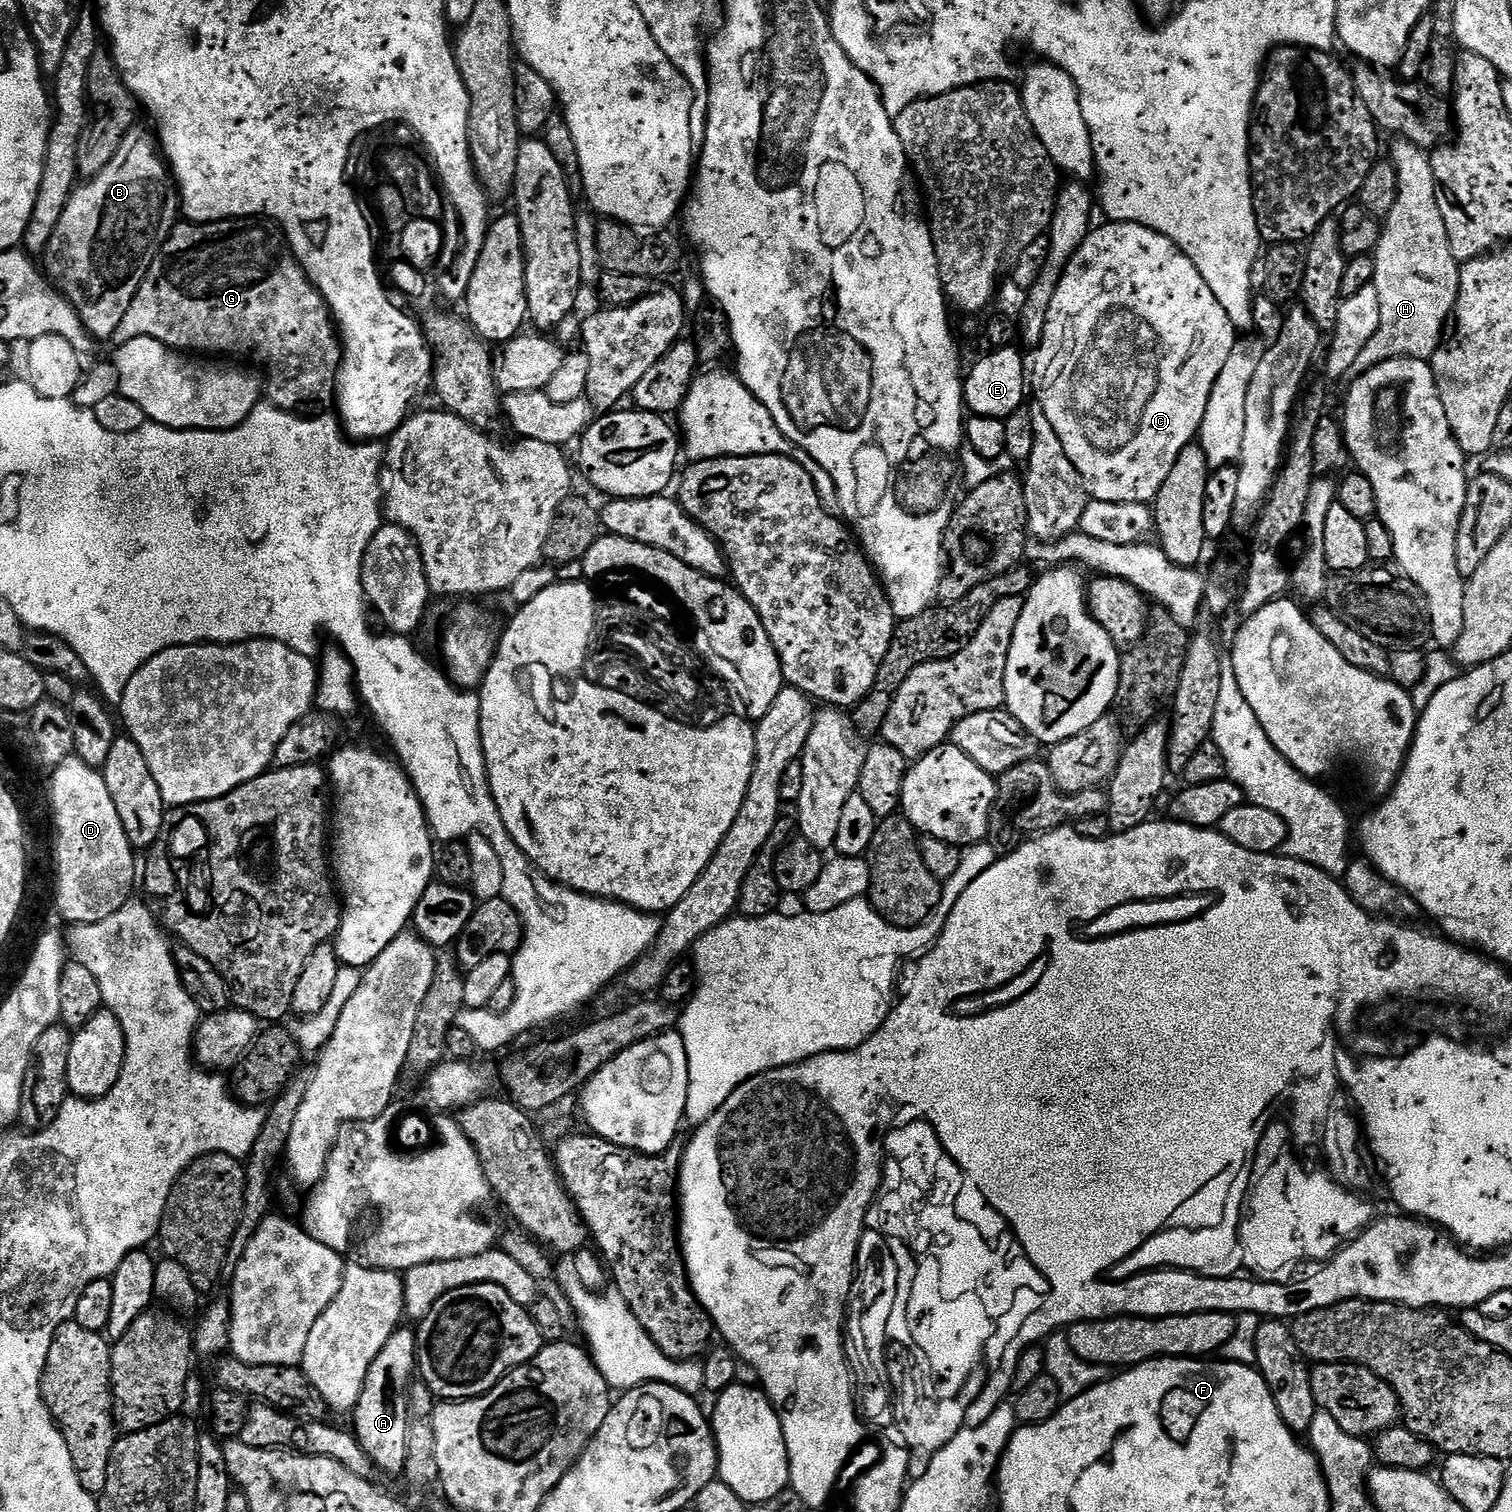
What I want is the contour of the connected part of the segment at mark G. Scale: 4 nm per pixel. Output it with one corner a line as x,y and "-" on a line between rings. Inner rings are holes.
229,218
227,220
214,220
210,224
177,223
163,246
160,247
160,253
154,258
142,286
138,286
138,290
130,302
130,310
126,310
122,322
118,322
118,330
114,330
111,343
119,346
132,341
133,338
154,338
168,348
175,348
185,354
220,354
216,352
225,352
228,355
225,357
228,358
249,356
250,359
264,364
265,370
268,371
268,380
266,376
267,403
273,404
284,412
324,414
336,402
336,385
340,379
340,366
344,362
344,350
338,329
332,319
332,311
328,309
328,303
322,298
320,291
312,285
310,278
304,273
303,266
298,263
296,256
288,247
283,231
271,223
261,222
256,218

